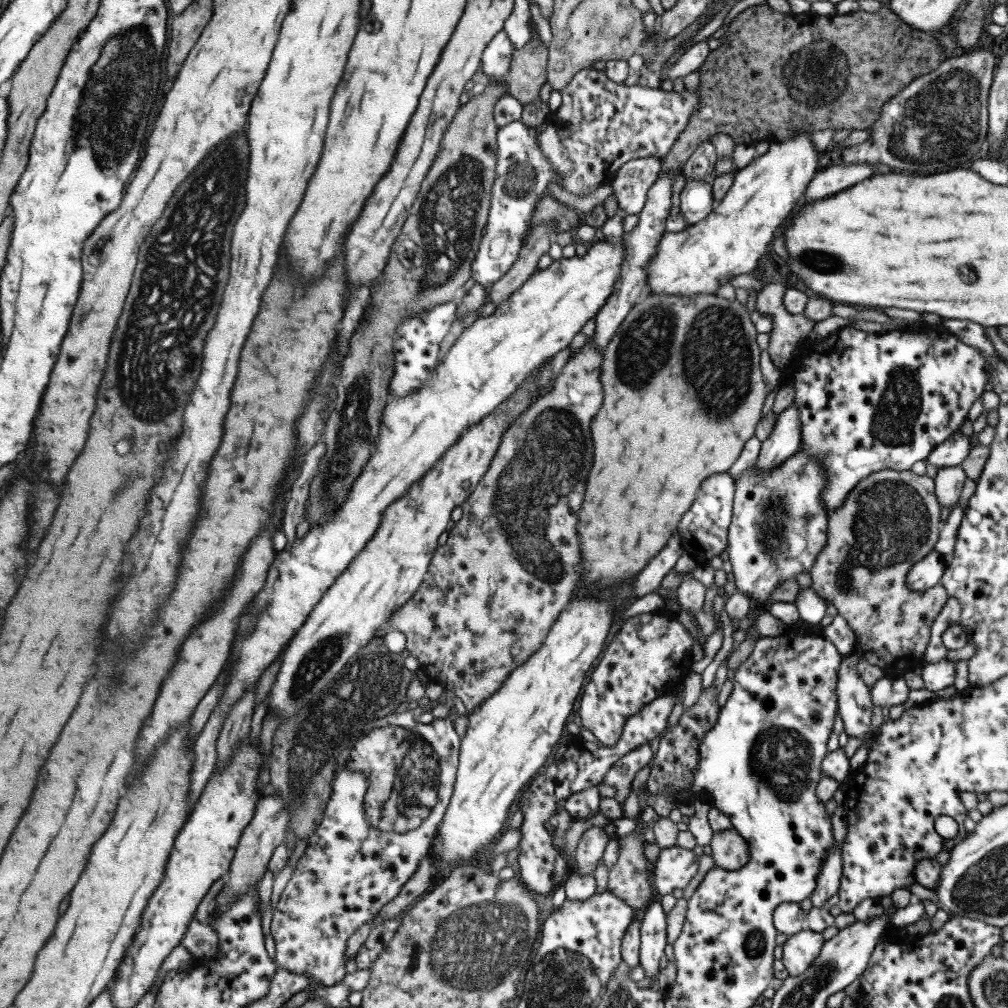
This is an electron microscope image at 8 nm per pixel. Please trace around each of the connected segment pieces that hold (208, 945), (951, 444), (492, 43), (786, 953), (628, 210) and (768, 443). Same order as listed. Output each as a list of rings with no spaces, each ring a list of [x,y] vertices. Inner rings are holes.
[[[194,916],[189,920],[189,926],[179,944],[193,957],[205,960],[219,957],[217,933],[210,926],[201,925]]]
[[[956,432],[935,446],[925,462],[937,469],[958,466],[967,457],[971,448],[969,437]]]
[[[502,31],[496,32],[480,54],[483,78],[489,81],[497,81],[506,86],[506,76],[511,53],[514,52],[507,35]]]
[[[806,928],[786,939],[781,946],[780,961],[788,972],[788,977],[794,977],[809,969],[811,961],[820,953],[824,940],[821,933]]]
[[[657,157],[634,158],[623,163],[611,179],[611,195],[623,214],[637,214],[644,205],[648,189],[658,178],[661,162]]]
[[[792,403],[790,407],[781,412],[775,422],[769,437],[761,442],[755,467],[760,472],[771,471],[789,459],[800,448],[799,410]]]

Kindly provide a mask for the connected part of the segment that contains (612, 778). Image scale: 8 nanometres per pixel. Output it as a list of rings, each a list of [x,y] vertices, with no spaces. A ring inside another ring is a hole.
[[[643,743],[632,748],[627,754],[618,758],[607,769],[607,772],[604,772],[601,783],[615,789],[614,800],[620,807],[623,806],[623,802],[632,791],[631,780],[633,780],[633,776],[652,759],[653,745]]]

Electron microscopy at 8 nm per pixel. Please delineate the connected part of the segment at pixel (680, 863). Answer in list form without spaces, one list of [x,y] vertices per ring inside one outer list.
[[[676,844],[660,849],[650,868],[654,894],[660,897],[675,889],[683,890],[696,874],[697,862],[698,858],[693,851],[679,848]]]

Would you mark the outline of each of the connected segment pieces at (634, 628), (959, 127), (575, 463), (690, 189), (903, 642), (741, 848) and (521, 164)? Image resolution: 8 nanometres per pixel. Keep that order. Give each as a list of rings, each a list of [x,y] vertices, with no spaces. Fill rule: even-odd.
[[[665,607],[659,613],[627,617],[611,639],[589,682],[583,686],[577,715],[581,726],[605,746],[619,740],[624,722],[660,694],[670,694],[674,684],[683,682],[691,671],[687,650],[694,642],[683,625]]]
[[[985,47],[973,48],[967,52],[960,51],[957,55],[946,58],[927,74],[914,78],[905,88],[882,104],[877,120],[870,127],[869,138],[859,145],[839,149],[838,158],[851,164],[877,163],[886,170],[915,172],[915,175],[921,172],[929,175],[949,172],[961,166],[963,162],[972,161],[976,158],[981,143],[987,140],[987,97],[998,57],[994,55],[993,49]]]
[[[591,337],[587,338],[580,351],[568,358],[557,377],[551,384],[549,392],[541,394],[533,405],[521,413],[502,434],[497,451],[489,463],[485,474],[479,479],[473,492],[460,504],[461,519],[453,524],[447,532],[445,544],[437,546],[432,554],[429,566],[426,568],[423,580],[409,600],[396,608],[388,618],[390,629],[395,629],[405,636],[404,648],[419,661],[419,669],[429,682],[437,682],[450,690],[459,698],[468,712],[479,706],[492,692],[495,692],[505,680],[505,677],[517,666],[523,664],[545,640],[549,627],[557,615],[570,601],[579,578],[579,540],[577,540],[577,510],[583,500],[585,478],[591,468],[591,438],[589,438],[589,420],[597,412],[601,404],[600,360],[602,350],[592,344]]]
[[[687,180],[679,200],[679,210],[688,225],[702,221],[713,206],[710,180]]]
[[[888,469],[871,473],[865,478],[862,478],[854,488],[849,491],[846,499],[838,509],[833,510],[829,514],[826,543],[823,545],[823,548],[820,550],[820,553],[817,554],[813,564],[808,570],[811,578],[810,587],[813,589],[813,592],[824,601],[831,602],[835,607],[836,614],[842,616],[851,627],[856,638],[856,653],[869,665],[877,667],[882,672],[882,676],[888,678],[903,676],[903,674],[911,670],[911,668],[923,666],[924,650],[929,640],[931,623],[949,597],[947,591],[940,583],[935,583],[927,590],[909,590],[908,586],[906,586],[906,574],[908,570],[928,552],[932,551],[933,545],[938,539],[938,529],[941,524],[941,520],[939,519],[940,508],[941,506],[939,506],[934,495],[934,480],[927,477],[927,475],[919,476],[910,470],[895,471]]]
[[[733,828],[713,832],[709,850],[713,865],[725,871],[741,869],[749,858],[745,839],[741,838]]]
[[[519,121],[510,122],[497,129],[496,176],[492,181],[486,227],[481,235],[477,252],[471,261],[470,266],[470,278],[473,278],[474,284],[480,284],[484,289],[490,288],[490,286],[496,280],[499,280],[515,262],[515,259],[518,257],[519,249],[522,247],[521,240],[523,240],[523,236],[525,236],[536,200],[543,195],[553,197],[553,195],[547,191],[547,185],[554,182],[561,187],[560,174],[556,174],[556,172],[550,168],[550,162],[541,154],[536,134],[536,126],[525,126]]]

